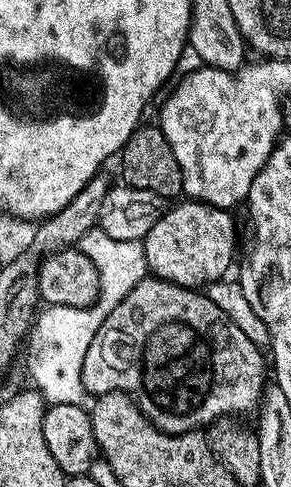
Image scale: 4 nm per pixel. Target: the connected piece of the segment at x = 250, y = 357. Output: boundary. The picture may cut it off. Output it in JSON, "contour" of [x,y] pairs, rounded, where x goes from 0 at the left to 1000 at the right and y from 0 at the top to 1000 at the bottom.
{"contour":[[[512,565],[447,598],[447,604],[395,630],[395,639],[381,641],[381,647],[368,647],[354,655],[351,669],[340,671],[337,686],[316,696],[309,713],[299,715],[296,735],[285,737],[282,791],[296,809],[306,811],[440,807],[450,821],[478,836],[478,844],[491,844],[491,852],[536,881],[557,881],[564,889],[598,893],[656,889],[701,883],[732,867],[756,864],[763,856],[828,852],[814,848],[856,848],[866,840],[873,846],[893,834],[897,805],[911,801],[918,789],[918,776],[911,776],[918,733],[914,727],[907,733],[897,725],[907,723],[887,708],[863,704],[863,696],[849,696],[849,688],[835,688],[835,680],[821,680],[821,671],[808,671],[808,663],[794,663],[784,647],[753,639],[753,630],[739,630],[739,622],[725,622],[725,614],[701,600],[663,589],[605,585],[584,577],[553,577],[543,569]]]}

